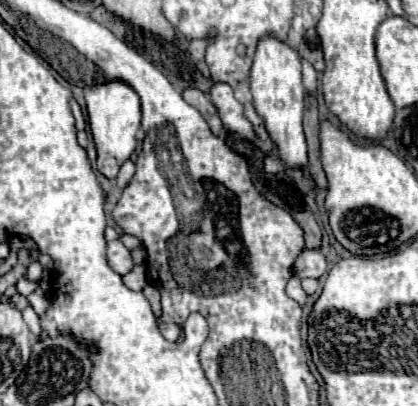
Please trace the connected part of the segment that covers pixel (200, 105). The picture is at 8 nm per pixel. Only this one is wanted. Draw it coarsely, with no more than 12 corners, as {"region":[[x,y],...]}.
{"region":[[184,89],[182,97],[200,111],[216,137],[224,133],[218,109],[206,93]]}

